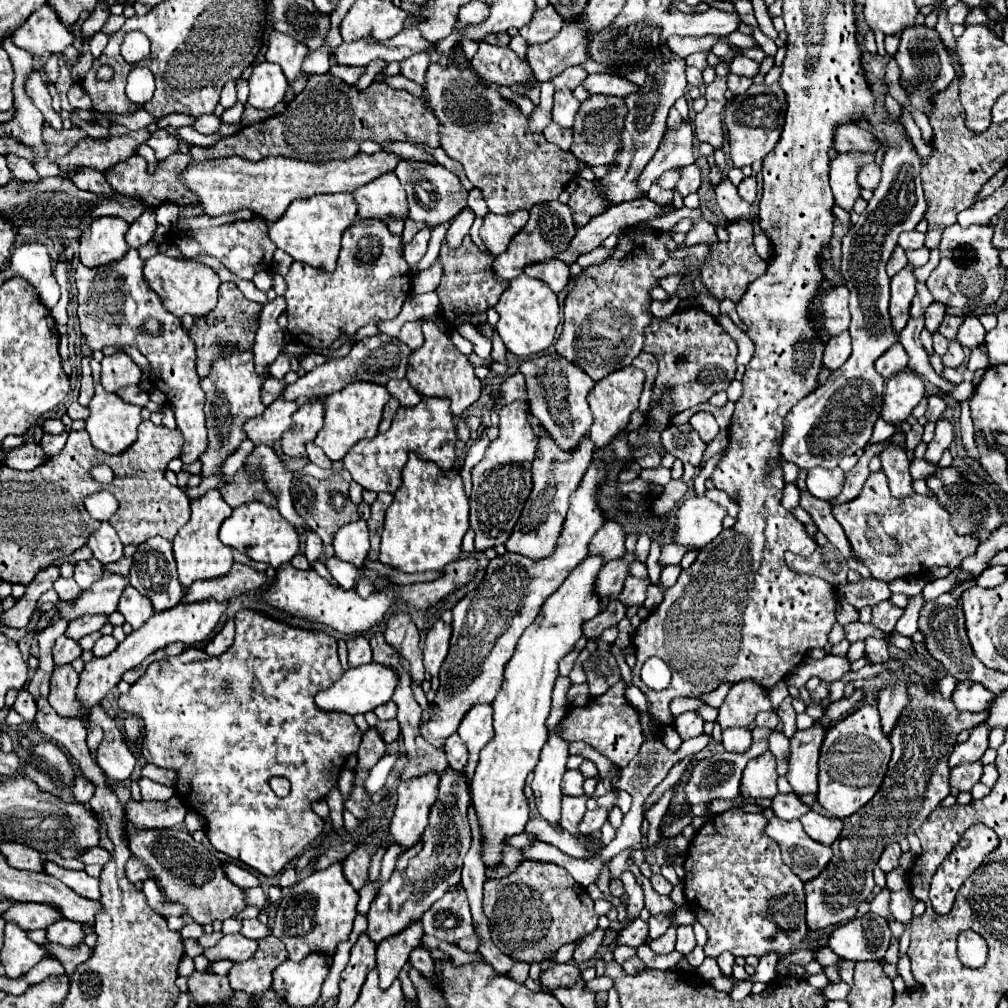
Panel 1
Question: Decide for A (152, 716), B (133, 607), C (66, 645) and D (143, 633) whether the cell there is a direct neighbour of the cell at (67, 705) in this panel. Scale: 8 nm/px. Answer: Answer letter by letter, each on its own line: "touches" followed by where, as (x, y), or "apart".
A: apart
B: apart
C: touches (62, 665)
D: touches (76, 696)

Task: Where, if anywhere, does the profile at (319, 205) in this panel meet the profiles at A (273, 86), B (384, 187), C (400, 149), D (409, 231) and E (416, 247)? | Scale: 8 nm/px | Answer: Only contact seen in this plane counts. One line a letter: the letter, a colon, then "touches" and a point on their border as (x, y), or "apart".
A: apart
B: touches (356, 205)
C: apart
D: apart
E: apart

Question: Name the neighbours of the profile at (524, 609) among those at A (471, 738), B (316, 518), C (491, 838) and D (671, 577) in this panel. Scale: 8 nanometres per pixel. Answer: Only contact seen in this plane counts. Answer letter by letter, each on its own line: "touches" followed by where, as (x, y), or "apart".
A: touches (467, 711)
B: apart
C: touches (531, 623)
D: apart

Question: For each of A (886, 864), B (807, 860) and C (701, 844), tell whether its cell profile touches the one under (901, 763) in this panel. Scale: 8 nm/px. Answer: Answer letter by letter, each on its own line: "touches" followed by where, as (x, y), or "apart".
A: touches (883, 850)
B: touches (823, 867)
C: touches (805, 906)

